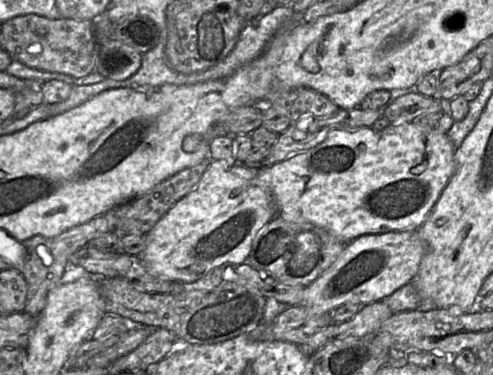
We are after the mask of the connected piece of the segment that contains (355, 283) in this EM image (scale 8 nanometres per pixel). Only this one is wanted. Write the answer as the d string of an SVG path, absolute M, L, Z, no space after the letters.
M418 229L359 236L346 244L327 270L304 287L299 305L331 312L348 300L359 299L362 304L381 301L416 278L425 253L426 245Z

